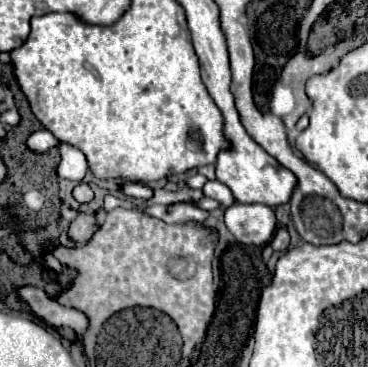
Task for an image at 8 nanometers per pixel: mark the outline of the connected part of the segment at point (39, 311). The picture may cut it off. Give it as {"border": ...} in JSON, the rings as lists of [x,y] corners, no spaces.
{"border":[[[23,286],[23,288],[19,288],[19,296],[31,306],[31,310],[39,318],[43,318],[51,326],[73,328],[77,332],[77,336],[81,336],[83,330],[87,328],[87,316],[83,312],[61,306],[57,300],[51,300],[41,288]]]}

